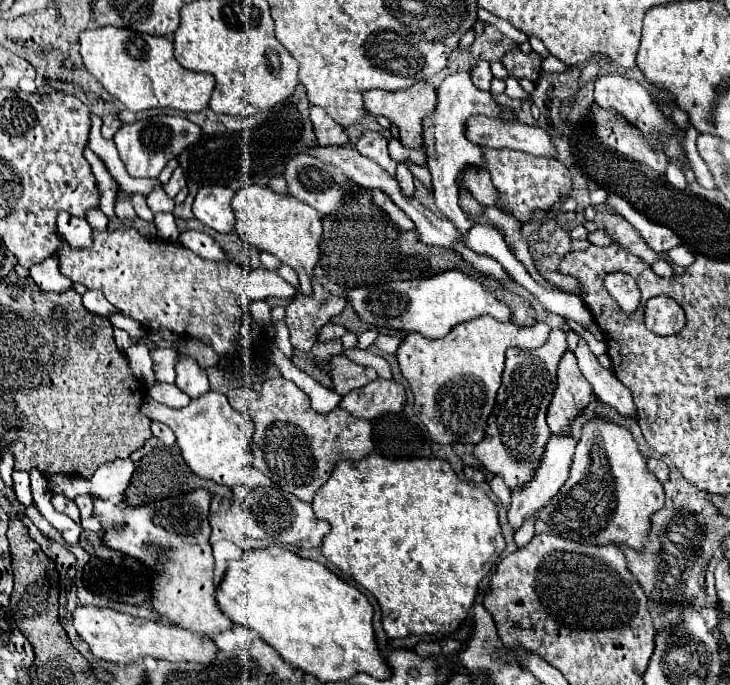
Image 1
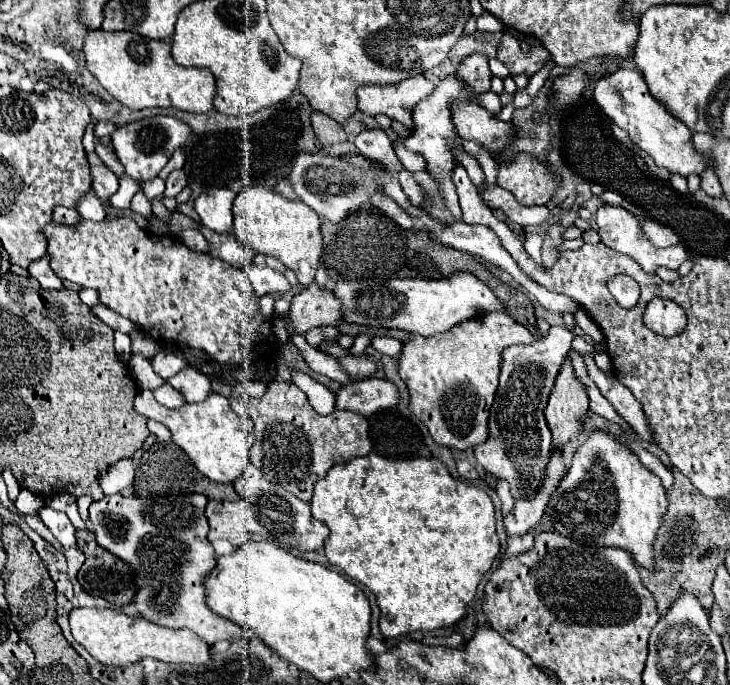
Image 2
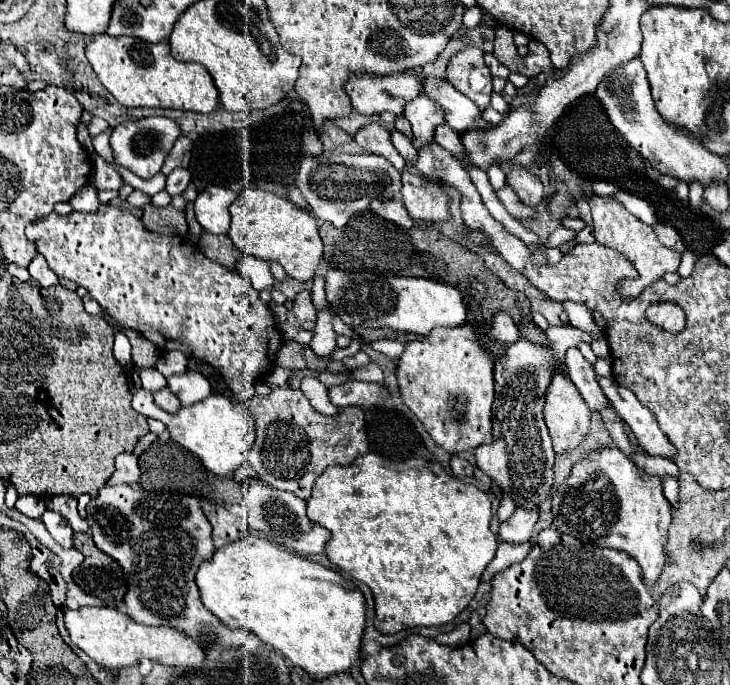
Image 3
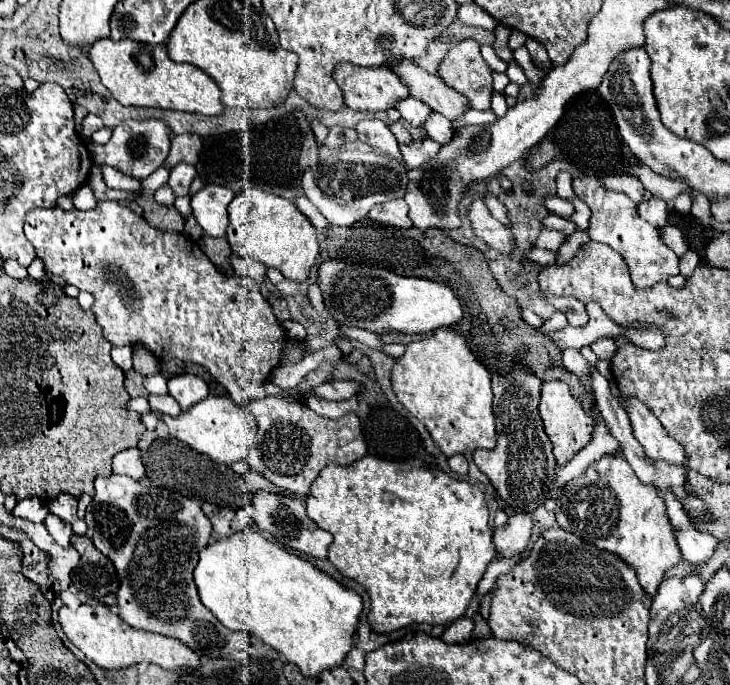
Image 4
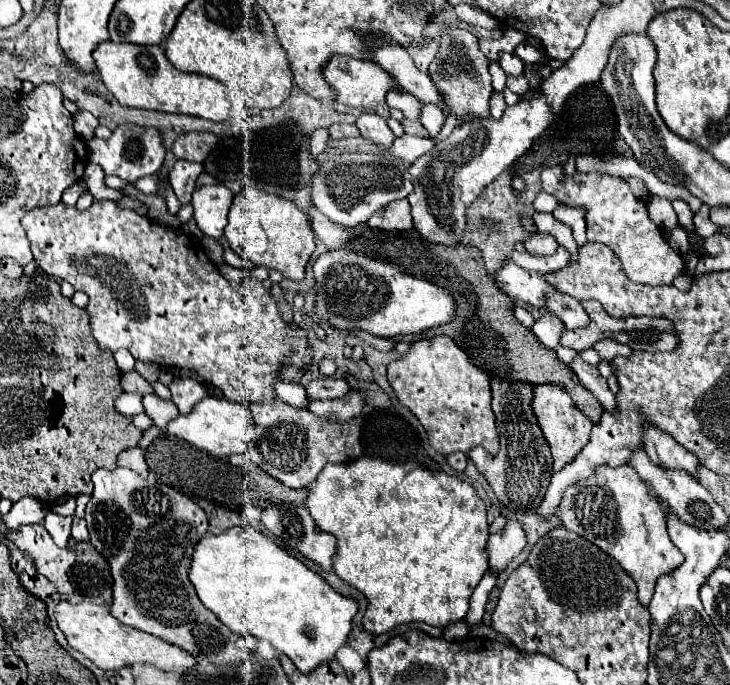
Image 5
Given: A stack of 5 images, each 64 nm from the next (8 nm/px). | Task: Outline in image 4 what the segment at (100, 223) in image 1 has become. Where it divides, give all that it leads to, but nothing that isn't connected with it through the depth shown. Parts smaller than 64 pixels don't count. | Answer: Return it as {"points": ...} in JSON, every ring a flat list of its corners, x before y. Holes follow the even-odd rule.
{"points":[[88,184,80,186,80,188,74,192,72,202,74,202,74,208,78,208,78,210,92,210,92,208,98,204,96,198,94,198,94,190,92,190]]}

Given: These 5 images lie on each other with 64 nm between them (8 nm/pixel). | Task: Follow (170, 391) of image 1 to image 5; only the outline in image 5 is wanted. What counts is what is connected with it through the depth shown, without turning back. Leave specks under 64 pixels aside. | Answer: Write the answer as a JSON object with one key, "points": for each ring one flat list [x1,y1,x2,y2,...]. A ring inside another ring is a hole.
{"points":[[156,394,144,396,144,412,154,420,156,426,166,426,168,420,180,414,178,406,172,400,160,400]]}

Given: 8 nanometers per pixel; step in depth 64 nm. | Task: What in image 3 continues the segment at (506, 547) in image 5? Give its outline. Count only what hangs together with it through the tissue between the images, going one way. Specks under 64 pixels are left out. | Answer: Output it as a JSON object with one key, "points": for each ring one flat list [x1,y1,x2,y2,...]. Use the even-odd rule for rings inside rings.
{"points":[[516,508,516,512,500,524,500,540,502,542,526,542,532,538,532,528,538,522,540,510,524,510]]}

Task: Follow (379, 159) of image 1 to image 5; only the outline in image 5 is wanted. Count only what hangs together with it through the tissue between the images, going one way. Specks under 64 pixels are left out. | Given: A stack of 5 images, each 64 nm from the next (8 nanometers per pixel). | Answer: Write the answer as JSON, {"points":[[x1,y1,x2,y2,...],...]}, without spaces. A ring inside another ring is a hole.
{"points":[[364,112,358,120,356,120,356,126,360,130,360,136,366,138,366,140,372,140,374,144,382,144,384,148,390,148,392,142,394,142,394,134,392,130,388,128,386,120,380,118,378,114,374,112]]}

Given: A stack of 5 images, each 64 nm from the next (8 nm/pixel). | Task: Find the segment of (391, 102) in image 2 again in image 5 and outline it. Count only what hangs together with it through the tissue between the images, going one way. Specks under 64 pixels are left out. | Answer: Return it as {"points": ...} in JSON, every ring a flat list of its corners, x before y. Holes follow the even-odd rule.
{"points":[[334,56,328,68,324,68,324,78,338,92,338,102,352,108,362,108,362,110,372,110,376,104,382,104,386,100,388,92,398,90,396,80,392,80,392,76,388,76,388,72,380,68,380,64,370,60,368,62,356,60,350,56]]}

